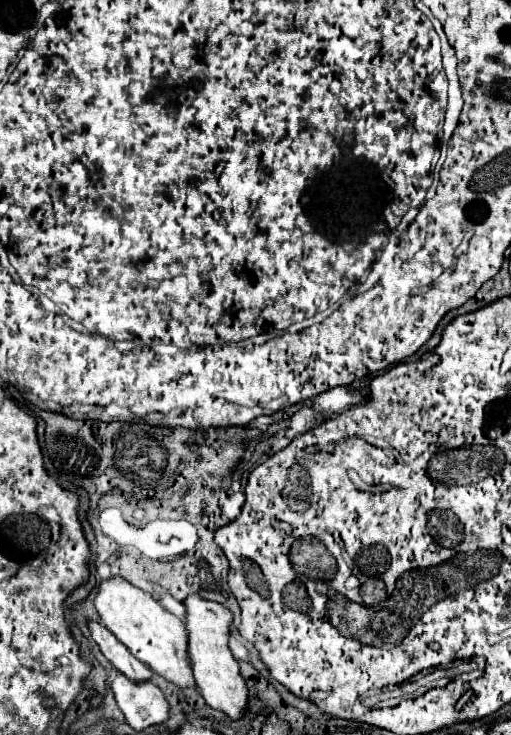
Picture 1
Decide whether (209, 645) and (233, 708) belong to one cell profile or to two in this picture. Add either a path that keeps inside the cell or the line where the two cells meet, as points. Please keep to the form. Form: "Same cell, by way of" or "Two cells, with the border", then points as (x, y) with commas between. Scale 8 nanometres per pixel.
Same cell, by way of (212, 677)

